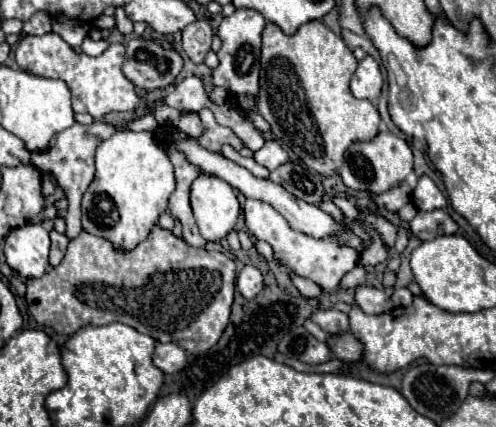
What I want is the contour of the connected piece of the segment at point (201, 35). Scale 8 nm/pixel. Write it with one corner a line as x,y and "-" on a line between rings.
194,20
182,30
182,48
192,62
202,62
212,44
212,28
204,20

